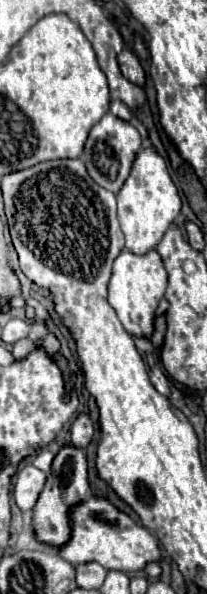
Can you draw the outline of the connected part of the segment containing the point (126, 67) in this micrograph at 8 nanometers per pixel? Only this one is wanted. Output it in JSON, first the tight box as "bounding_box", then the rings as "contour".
{"bounding_box":[118,48,146,88],"contour":[[[126,48],[126,50],[120,54],[118,62],[120,62],[122,74],[124,74],[132,84],[144,88],[144,84],[146,84],[146,74],[144,74],[144,70],[142,70],[142,66],[140,66],[136,54],[134,54],[132,50]]]}

